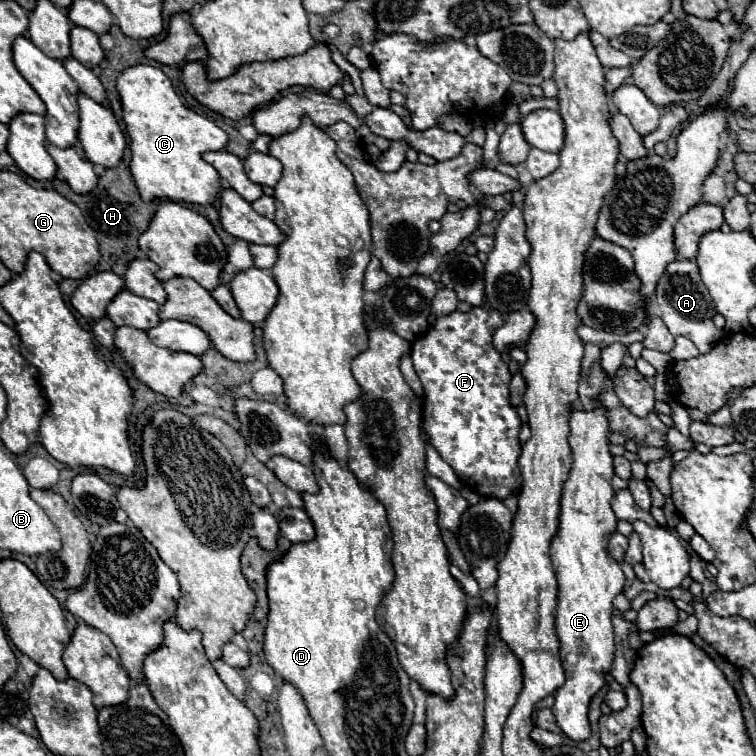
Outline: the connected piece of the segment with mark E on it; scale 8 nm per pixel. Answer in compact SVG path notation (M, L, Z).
M596 398L598 406L594 410L580 410L572 408L570 412L570 448L572 448L572 468L568 474L568 480L564 482L562 500L560 500L560 526L556 536L552 538L550 546L550 558L558 576L558 608L556 608L556 632L560 638L560 658L566 674L564 686L556 690L552 712L558 720L558 726L562 732L572 740L586 740L590 736L590 724L588 724L588 704L592 696L604 686L604 676L612 668L614 660L614 626L612 626L612 600L624 590L624 572L620 564L610 556L608 540L616 532L616 516L610 508L610 502L614 498L612 488L612 454L610 454L610 424L608 424L608 408L602 404L600 398Z

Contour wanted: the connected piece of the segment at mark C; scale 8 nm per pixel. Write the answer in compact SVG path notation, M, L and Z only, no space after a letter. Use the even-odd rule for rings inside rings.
M130 66L122 70L116 80L116 88L122 102L122 118L126 124L126 132L130 136L130 172L136 180L136 188L140 188L140 196L144 200L174 200L174 202L192 202L192 204L214 204L220 192L220 176L218 172L202 160L202 154L208 150L222 150L228 142L228 136L222 128L218 128L212 120L202 118L200 114L186 108L178 94L172 88L168 76L156 66Z

